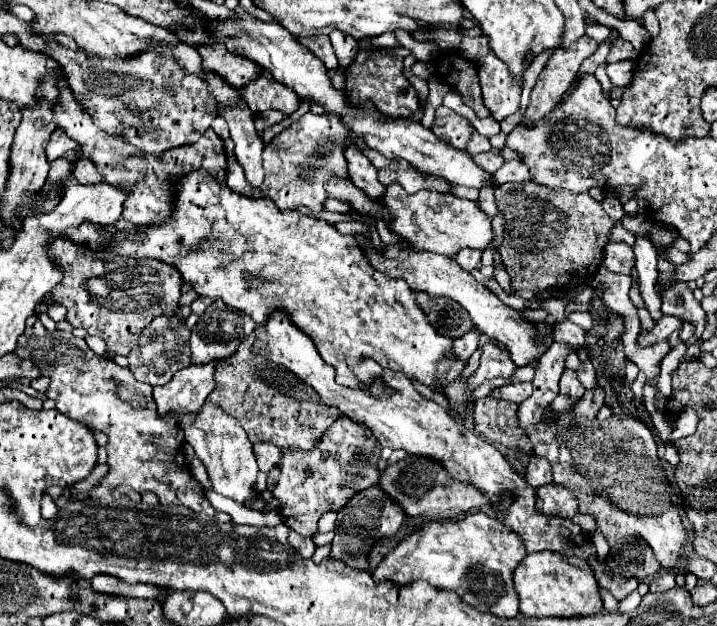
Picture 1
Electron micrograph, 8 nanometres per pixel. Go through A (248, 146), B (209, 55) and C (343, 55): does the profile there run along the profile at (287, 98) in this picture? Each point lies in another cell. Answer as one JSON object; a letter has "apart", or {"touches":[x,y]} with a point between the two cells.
{"A":{"touches":[248,107]},"B":{"touches":[253,78]},"C":"apart"}

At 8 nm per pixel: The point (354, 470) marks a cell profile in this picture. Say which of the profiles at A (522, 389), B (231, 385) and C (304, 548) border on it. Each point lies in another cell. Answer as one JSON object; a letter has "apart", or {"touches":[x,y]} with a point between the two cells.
{"A":"apart","B":{"touches":[316,441]},"C":{"touches":[300,534]}}

